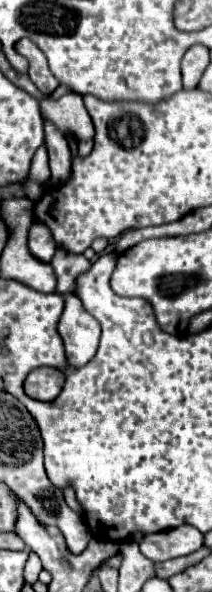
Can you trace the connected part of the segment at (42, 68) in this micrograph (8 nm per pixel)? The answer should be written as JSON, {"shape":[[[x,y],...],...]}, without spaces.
{"shape":[[[20,40],[16,44],[16,50],[26,56],[26,60],[30,62],[30,70],[28,70],[28,76],[30,80],[38,86],[40,92],[44,94],[50,94],[56,90],[58,82],[56,78],[52,76],[52,72],[48,70],[48,62],[46,62],[46,56],[40,52],[40,48],[32,42],[32,40]]]}

